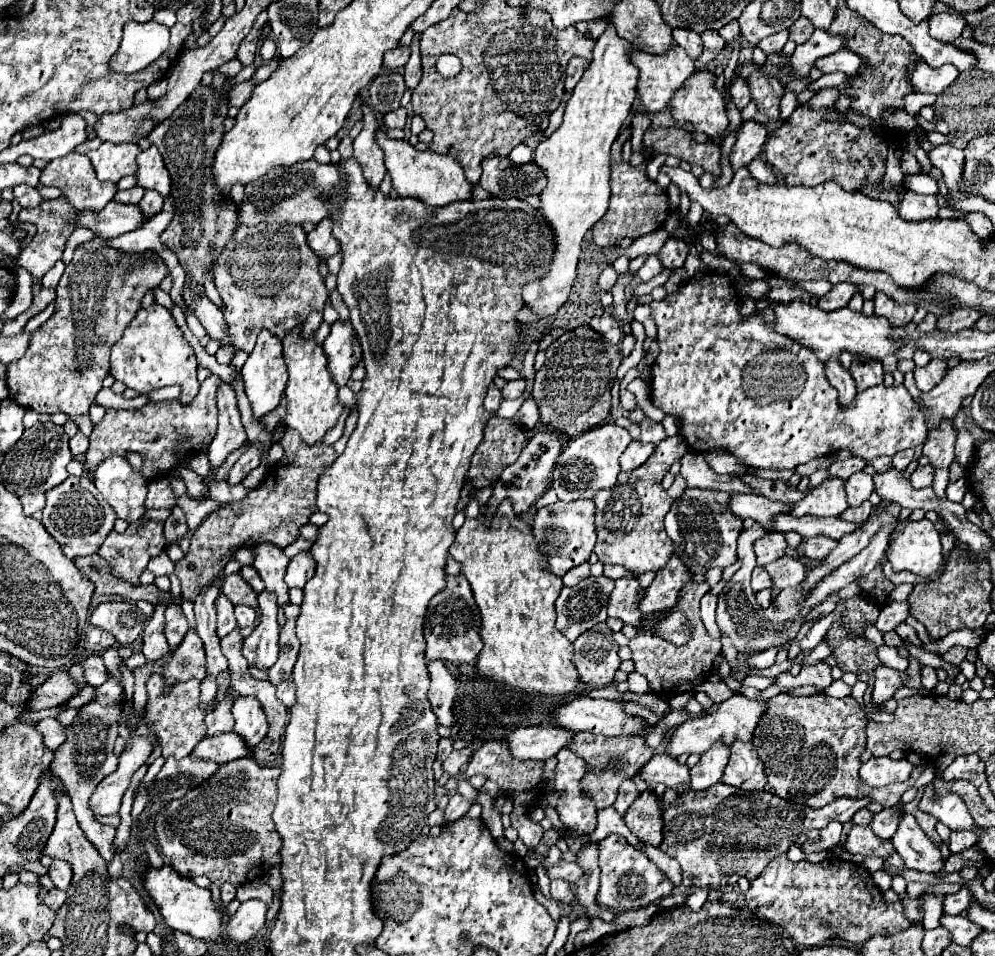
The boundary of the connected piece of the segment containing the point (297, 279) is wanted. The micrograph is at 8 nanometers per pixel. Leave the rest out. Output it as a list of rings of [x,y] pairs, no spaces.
[[[296,224],[276,226],[238,226],[232,240],[220,252],[214,268],[214,284],[222,298],[222,314],[228,326],[232,346],[244,352],[252,352],[262,328],[270,330],[278,340],[284,340],[286,332],[302,324],[312,310],[322,310],[328,300],[328,290],[318,272],[318,258],[306,244],[306,234]]]

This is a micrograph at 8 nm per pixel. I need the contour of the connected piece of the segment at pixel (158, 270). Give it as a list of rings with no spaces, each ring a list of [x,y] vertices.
[[[94,238],[76,248],[58,284],[54,316],[34,332],[26,354],[18,362],[8,364],[6,384],[10,398],[18,406],[38,414],[64,412],[78,424],[80,432],[90,436],[94,425],[88,418],[88,408],[108,374],[110,348],[134,318],[142,296],[160,286],[170,274],[164,260],[156,256],[144,258],[142,254],[132,254],[130,268],[124,270],[120,266],[118,250],[108,246],[104,238]]]

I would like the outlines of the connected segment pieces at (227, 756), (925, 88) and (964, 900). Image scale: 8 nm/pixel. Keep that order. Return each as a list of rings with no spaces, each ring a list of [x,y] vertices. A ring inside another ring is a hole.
[[[226,732],[226,734],[214,734],[204,738],[198,746],[196,752],[192,752],[192,756],[200,758],[200,760],[214,760],[220,764],[238,760],[238,758],[246,758],[250,756],[252,750],[248,750],[248,744],[244,742],[244,738],[236,732]]]
[[[924,60],[916,62],[916,66],[912,66],[910,70],[912,86],[918,92],[932,92],[932,94],[942,94],[958,78],[958,74],[960,72],[952,64],[932,68]]]
[[[960,888],[960,892],[948,894],[944,898],[944,912],[946,914],[960,914],[960,912],[970,908],[970,902],[972,902],[970,890],[968,888]]]

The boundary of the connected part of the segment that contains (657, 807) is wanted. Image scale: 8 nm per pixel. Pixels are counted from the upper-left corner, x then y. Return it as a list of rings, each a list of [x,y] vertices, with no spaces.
[[[646,788],[640,798],[628,808],[626,826],[640,840],[652,846],[660,846],[662,842],[662,804],[652,788]]]

